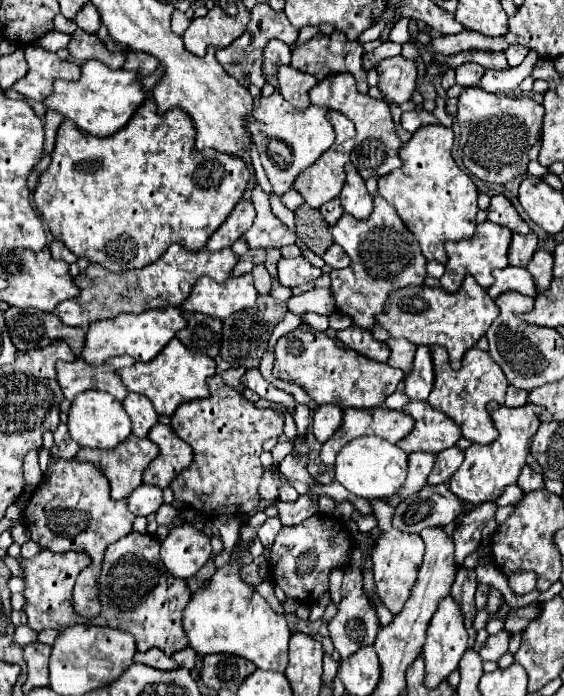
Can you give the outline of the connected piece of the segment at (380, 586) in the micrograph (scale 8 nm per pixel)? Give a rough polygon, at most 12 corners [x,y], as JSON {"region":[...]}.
{"region":[[369,501],[379,537],[371,553],[383,605],[397,615],[411,595],[423,539],[391,527]]}

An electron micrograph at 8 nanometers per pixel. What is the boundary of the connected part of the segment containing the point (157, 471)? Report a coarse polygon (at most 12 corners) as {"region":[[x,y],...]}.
{"region":[[165,423],[149,431],[161,453],[143,483],[169,487],[193,463],[193,449]]}

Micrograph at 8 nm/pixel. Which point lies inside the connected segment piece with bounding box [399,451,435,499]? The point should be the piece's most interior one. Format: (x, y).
(420, 463)

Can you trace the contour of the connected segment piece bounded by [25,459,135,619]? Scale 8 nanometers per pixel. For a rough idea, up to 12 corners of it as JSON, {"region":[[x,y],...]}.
{"region":[[75,459],[49,463],[27,509],[31,539],[49,551],[87,551],[73,589],[97,617],[107,545],[131,533],[127,499]]}

